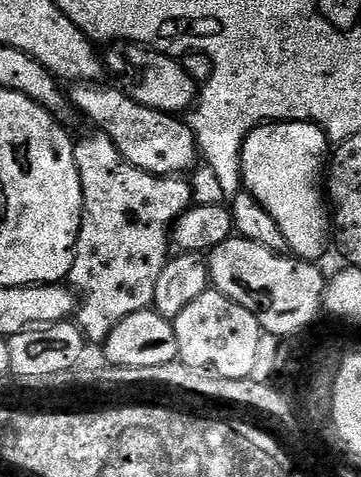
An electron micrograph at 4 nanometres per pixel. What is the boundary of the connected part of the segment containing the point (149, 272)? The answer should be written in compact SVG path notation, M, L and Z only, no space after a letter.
M90 132L75 142L75 163L83 189L83 219L75 245L75 259L69 275L70 285L77 298L77 325L88 343L106 343L108 336L133 312L148 309L155 301L157 280L173 250L175 222L191 209L191 186L183 176L159 178L129 164L117 152L107 134Z

